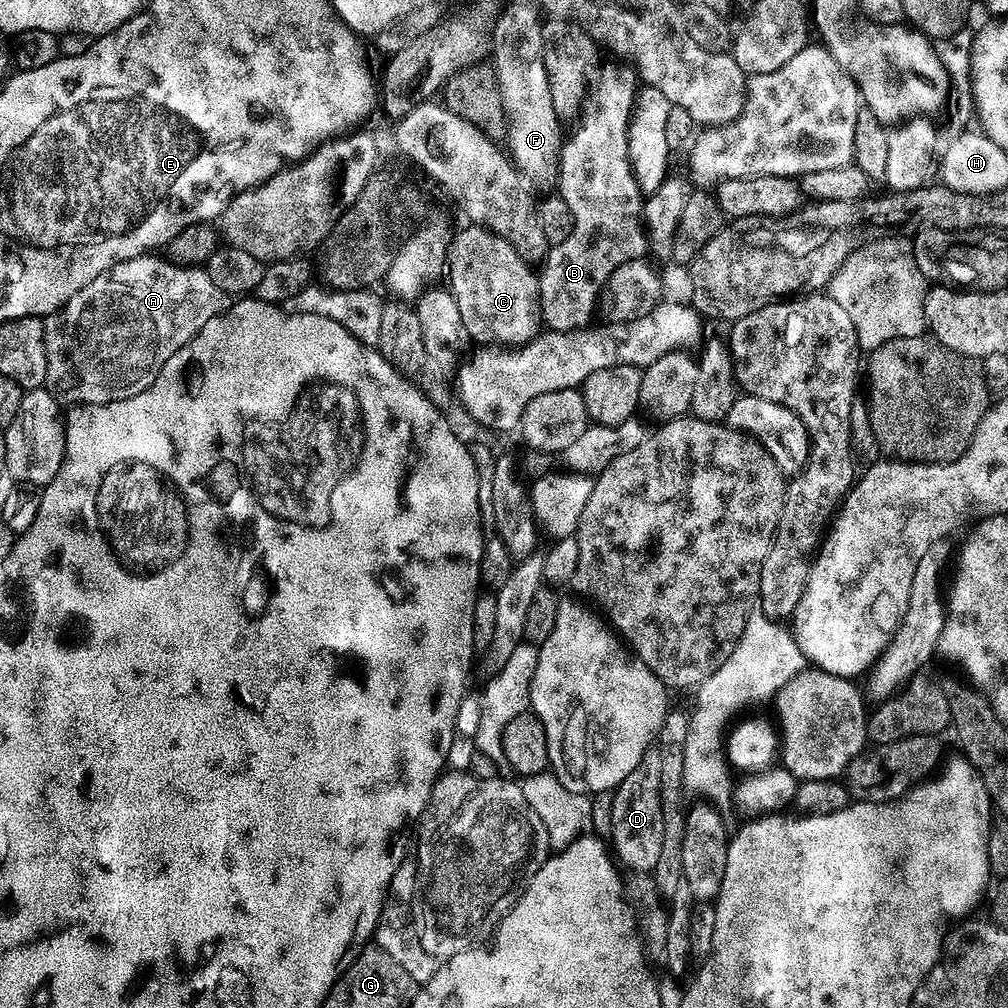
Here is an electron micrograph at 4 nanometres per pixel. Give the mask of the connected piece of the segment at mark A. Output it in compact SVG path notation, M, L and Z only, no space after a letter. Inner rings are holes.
M145 254L116 264L110 271L94 278L94 282L82 286L82 290L67 300L63 308L44 320L46 384L57 400L68 406L87 406L113 404L142 394L142 390L149 388L154 378L158 378L162 366L192 341L210 318L225 311L226 297L214 282L210 282L203 267L181 268L158 257Z

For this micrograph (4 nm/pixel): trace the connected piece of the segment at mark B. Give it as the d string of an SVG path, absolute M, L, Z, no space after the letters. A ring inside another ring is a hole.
M612 62L591 77L584 107L575 121L572 137L560 145L560 164L556 173L558 195L572 215L572 229L561 244L552 244L538 268L538 311L545 329L554 332L574 332L583 329L591 318L591 308L597 303L604 284L628 260L645 255L645 235L642 233L642 193L632 175L628 158L628 126L638 91L638 77L629 65Z

